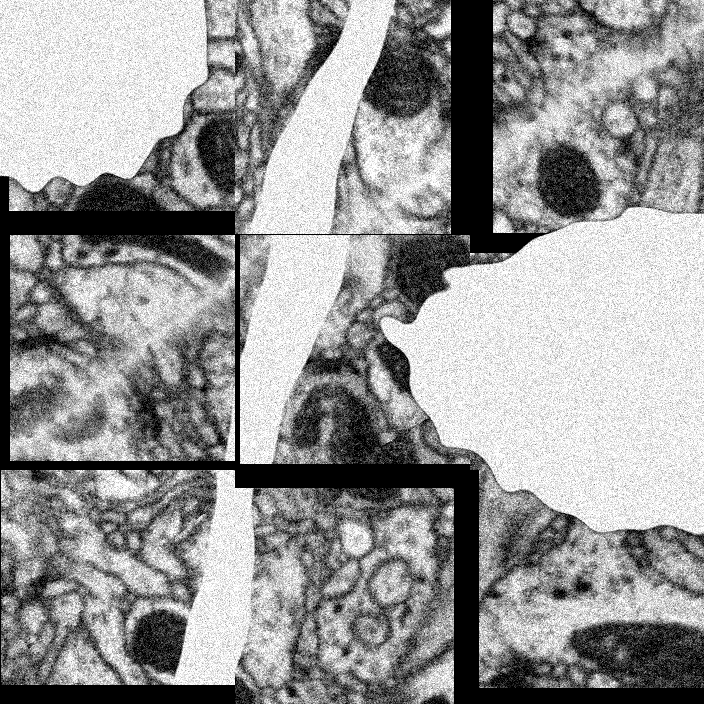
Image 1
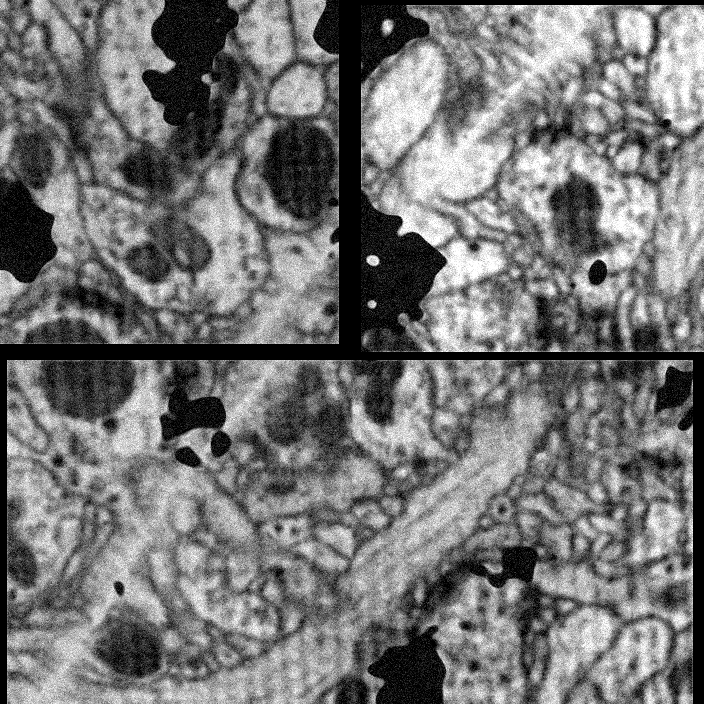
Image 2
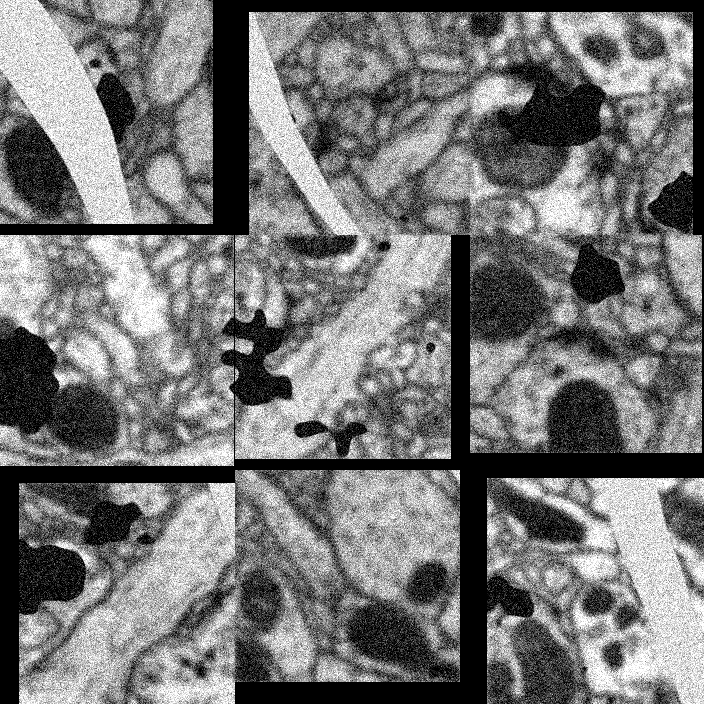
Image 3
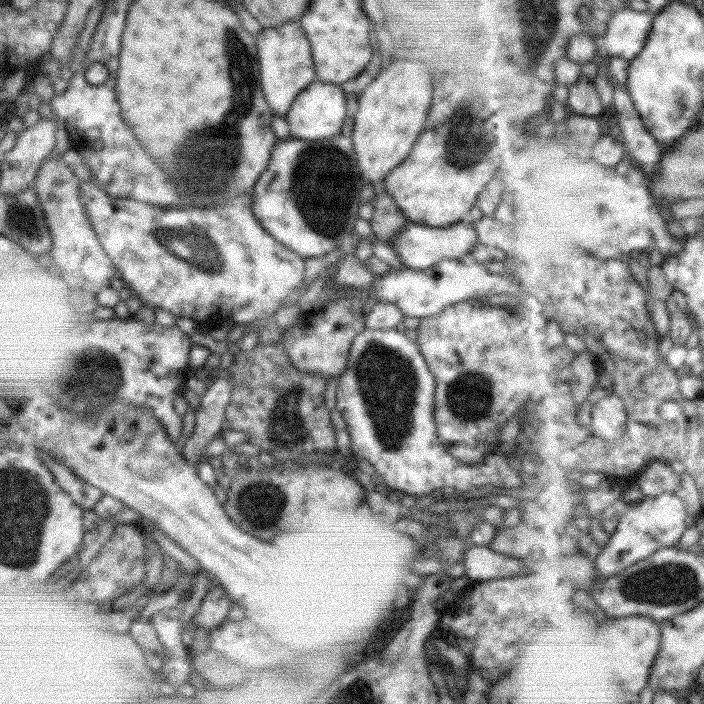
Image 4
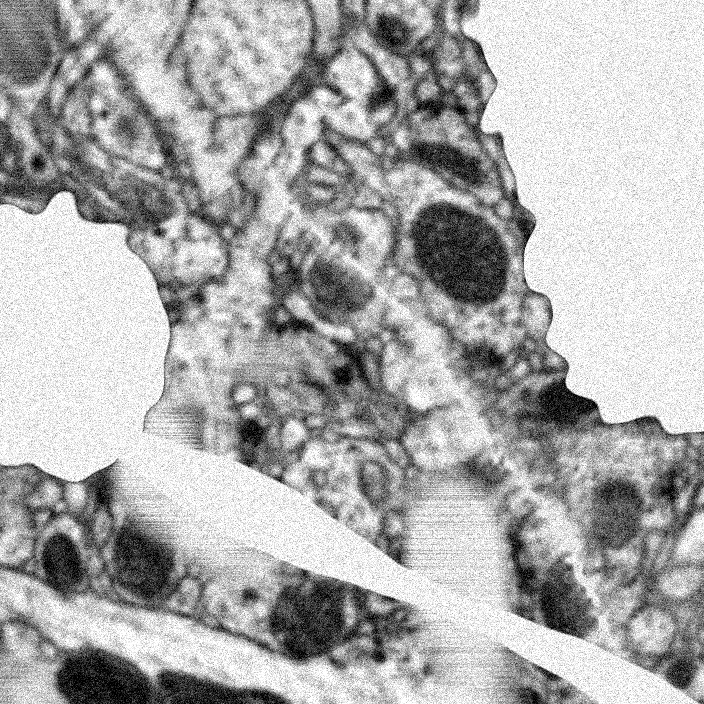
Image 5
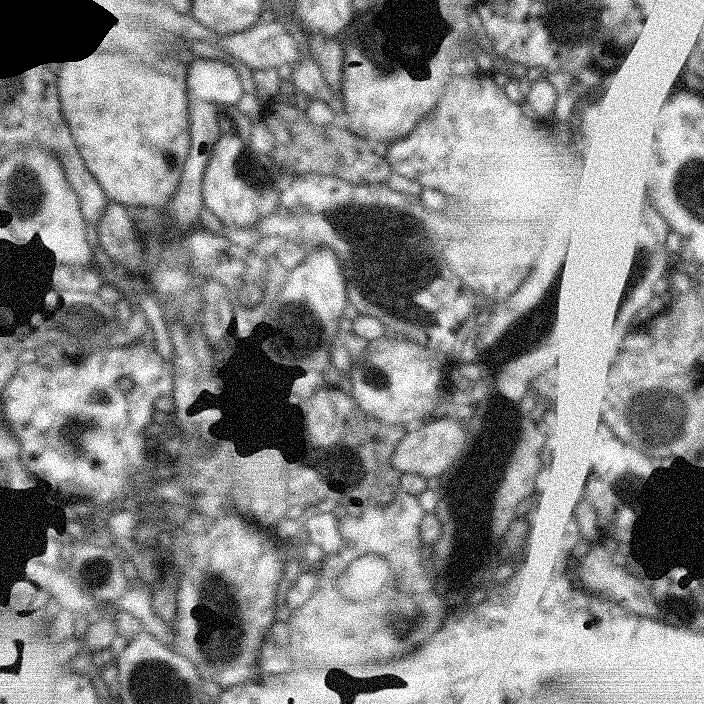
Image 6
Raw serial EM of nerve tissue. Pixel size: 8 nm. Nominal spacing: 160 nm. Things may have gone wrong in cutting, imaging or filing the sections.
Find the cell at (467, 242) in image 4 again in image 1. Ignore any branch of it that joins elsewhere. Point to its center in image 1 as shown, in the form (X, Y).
(369, 267)

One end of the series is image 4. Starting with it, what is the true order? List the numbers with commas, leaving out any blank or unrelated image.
4, 2, 3, 1, 6, 5

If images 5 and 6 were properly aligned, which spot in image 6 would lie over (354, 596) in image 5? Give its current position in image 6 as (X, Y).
(439, 575)

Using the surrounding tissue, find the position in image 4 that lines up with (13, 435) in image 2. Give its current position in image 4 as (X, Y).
(14, 433)

